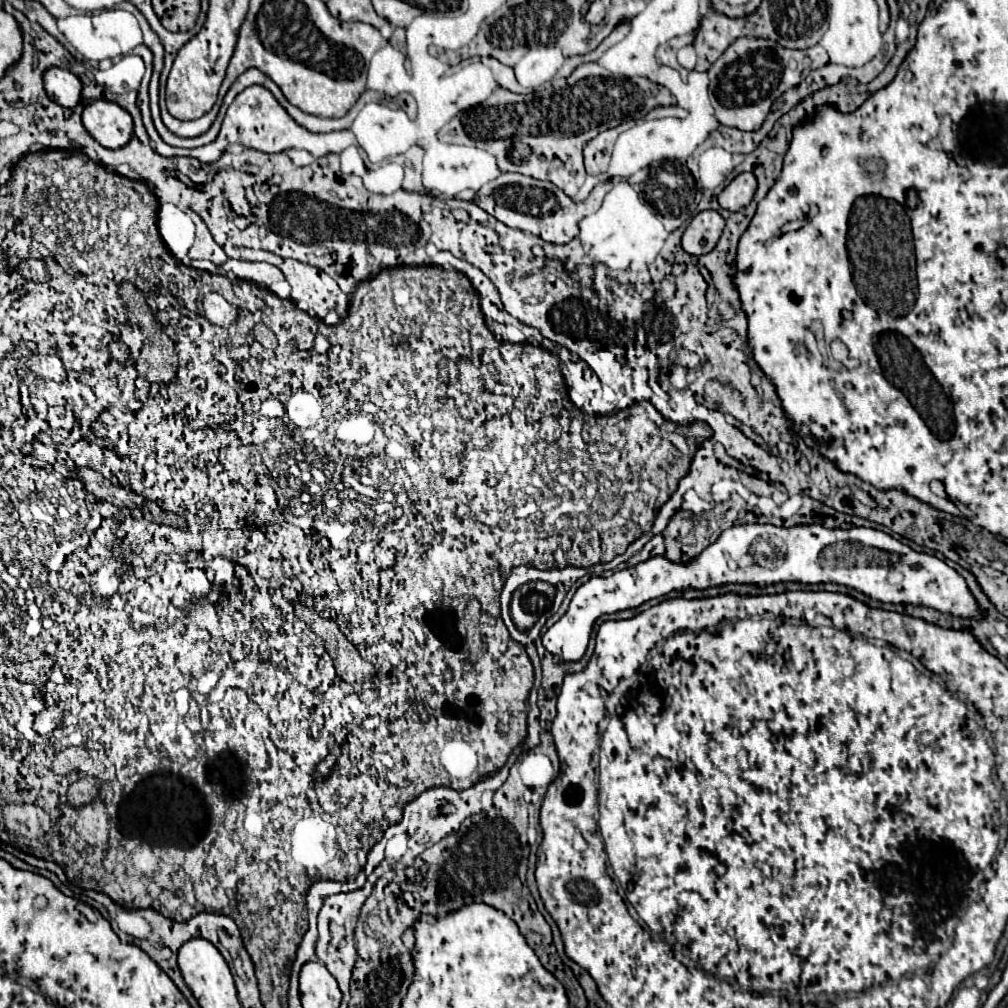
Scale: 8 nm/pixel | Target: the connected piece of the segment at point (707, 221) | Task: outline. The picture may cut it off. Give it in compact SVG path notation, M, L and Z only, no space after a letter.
M700 211L682 235L682 249L696 257L706 255L716 247L722 229L724 229L724 219L720 217L720 213Z

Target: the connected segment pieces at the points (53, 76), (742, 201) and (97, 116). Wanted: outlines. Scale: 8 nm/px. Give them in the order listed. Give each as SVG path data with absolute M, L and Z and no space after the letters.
M50 67L44 73L44 89L46 89L48 97L62 107L72 109L82 101L82 83L68 69Z
M740 173L720 195L718 203L722 209L740 211L744 209L756 193L756 177L752 173Z
M94 101L84 107L82 123L88 133L108 149L120 149L134 135L134 121L126 109L110 101Z

